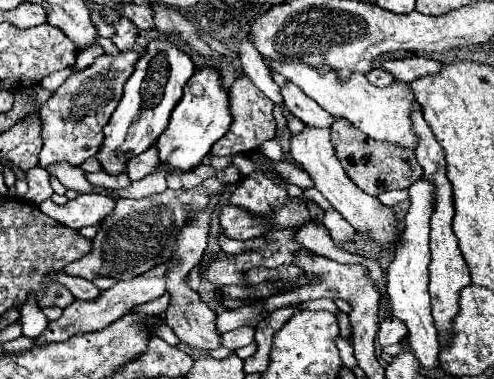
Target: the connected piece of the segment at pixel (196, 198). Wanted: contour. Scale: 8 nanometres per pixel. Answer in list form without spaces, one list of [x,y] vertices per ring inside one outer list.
[[[209,177],[195,189],[165,189],[163,193],[149,195],[143,199],[117,199],[117,207],[111,215],[107,215],[97,235],[93,237],[91,253],[83,255],[75,263],[69,263],[63,271],[69,275],[77,275],[93,281],[95,277],[113,277],[113,279],[133,279],[151,267],[169,261],[173,255],[173,247],[177,243],[177,235],[191,219],[193,211],[203,211],[209,207],[211,197],[219,195],[223,185],[219,179]]]

